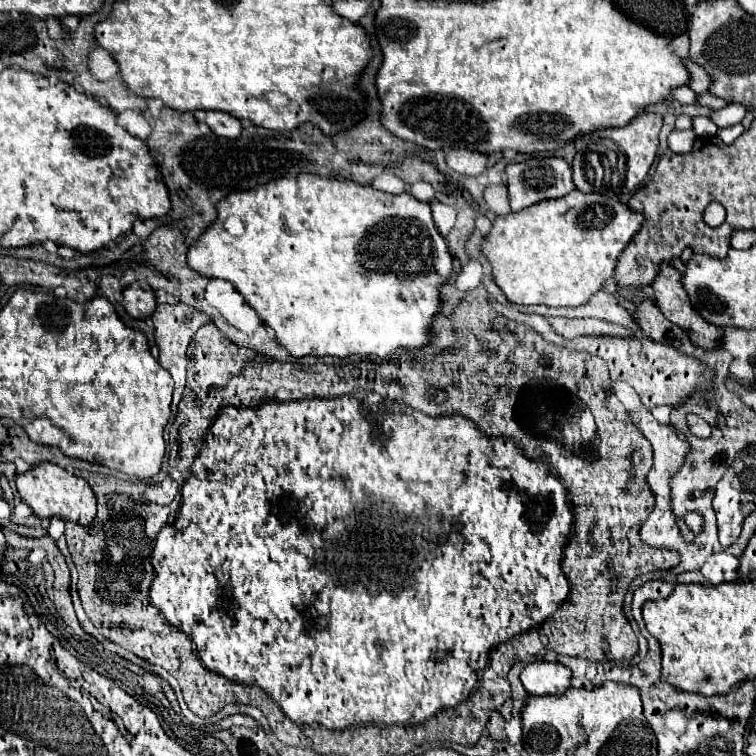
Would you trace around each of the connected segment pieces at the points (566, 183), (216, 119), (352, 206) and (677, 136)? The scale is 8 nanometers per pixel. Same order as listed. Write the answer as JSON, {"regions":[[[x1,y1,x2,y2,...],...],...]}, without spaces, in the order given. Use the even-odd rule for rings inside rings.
{"regions":[[[532,158,522,164,508,164,506,166,506,176,508,176,508,200,512,212,518,212,522,208,528,208,536,202,550,200,550,198,562,198,568,192,574,190,572,182,572,170,562,158]],[[198,110,194,112,198,122,206,122,208,128,222,138,238,138,242,132,242,124,238,118,232,118,226,112,216,112,216,110]],[[302,172,302,174,284,174,266,184,258,184,250,190,230,192,224,200,216,204,216,212,218,218,188,248,186,254,188,266,206,278,222,278,234,284,234,288,242,294,246,304,250,304,250,308,258,312,264,326,274,330,276,342,284,350,288,350,290,356,304,358,312,354,312,356,346,358,350,354,368,354,382,358,398,348,420,348,428,342,428,326,440,306,438,286,444,284,452,274,452,256,432,222,430,204,420,202,410,194,388,194,374,190,372,186,362,186,356,182,340,182,334,178,322,178,316,174]],[[674,130,670,136,668,136,668,146,672,152,676,154,686,154,692,150,692,144,694,144,694,138,696,134,692,130]]]}

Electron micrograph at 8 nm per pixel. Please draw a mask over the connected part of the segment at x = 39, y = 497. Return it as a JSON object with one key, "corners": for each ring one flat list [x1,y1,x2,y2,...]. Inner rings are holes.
{"corners":[[42,462,32,466,28,472,16,476,16,488,20,498,32,508,38,518,52,518,58,516,68,522,76,522,80,526,88,526,96,516,96,498,90,484,84,478,68,474,64,468]]}

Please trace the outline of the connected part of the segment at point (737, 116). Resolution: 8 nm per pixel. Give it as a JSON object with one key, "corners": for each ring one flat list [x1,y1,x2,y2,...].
{"corners":[[728,104,726,108,720,108,720,110,714,110,710,114,712,122,718,126,718,128,724,128,724,126,732,126,732,124,738,124,742,118,744,118,746,110,744,106,736,106,736,104]]}

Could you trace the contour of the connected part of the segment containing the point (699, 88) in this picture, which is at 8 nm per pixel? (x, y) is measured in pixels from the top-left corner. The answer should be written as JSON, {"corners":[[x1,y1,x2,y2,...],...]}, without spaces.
{"corners":[[684,58,682,62,684,62,684,66,688,68,688,74,690,74,688,88,690,88,690,90,694,90,696,94,706,92,706,90,708,90,708,84,710,84,710,76,708,76,702,68,698,68,694,62,690,62,690,64,688,64,688,58]]}

